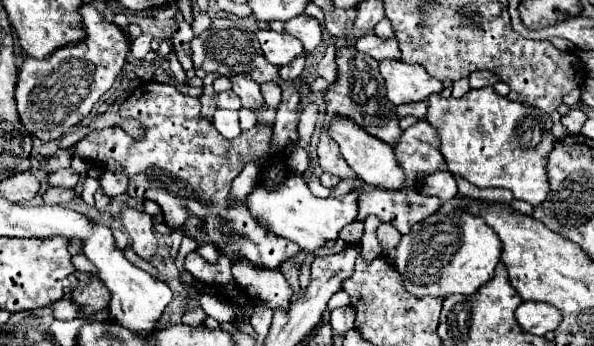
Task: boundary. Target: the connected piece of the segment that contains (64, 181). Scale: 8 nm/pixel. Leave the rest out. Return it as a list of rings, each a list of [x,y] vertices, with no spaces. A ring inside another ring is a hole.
[[[60,169],[56,173],[50,173],[46,177],[46,183],[50,187],[76,187],[78,179],[80,179],[80,175],[76,171],[72,171],[72,169]]]

